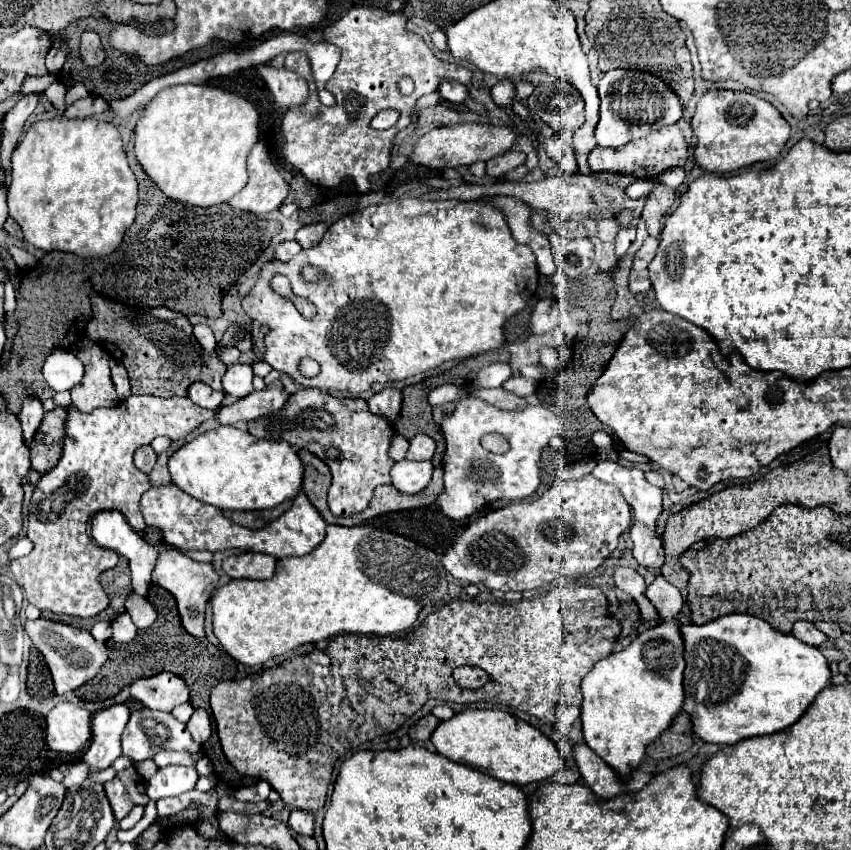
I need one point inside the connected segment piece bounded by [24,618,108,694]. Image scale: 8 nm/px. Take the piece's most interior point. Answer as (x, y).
(74, 657)

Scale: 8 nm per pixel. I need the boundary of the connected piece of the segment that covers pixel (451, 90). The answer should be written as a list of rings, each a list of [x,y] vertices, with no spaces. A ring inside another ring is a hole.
[[[440,80],[440,86],[438,86],[438,92],[444,100],[448,102],[462,102],[466,96],[468,96],[468,90],[464,84],[458,84],[454,80]]]

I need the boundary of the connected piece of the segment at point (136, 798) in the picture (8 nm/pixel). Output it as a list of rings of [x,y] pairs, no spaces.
[[[124,770],[116,774],[114,780],[104,784],[104,790],[116,820],[122,820],[132,810],[134,804],[146,802],[144,780],[136,774],[136,770]]]

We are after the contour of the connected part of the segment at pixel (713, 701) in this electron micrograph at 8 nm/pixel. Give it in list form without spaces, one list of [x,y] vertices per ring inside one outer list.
[[[728,614],[708,624],[684,624],[684,710],[692,716],[692,732],[704,742],[736,744],[744,738],[766,736],[792,726],[812,704],[816,694],[830,686],[830,668],[822,652],[796,640],[792,634],[776,632],[768,622],[750,614]]]

